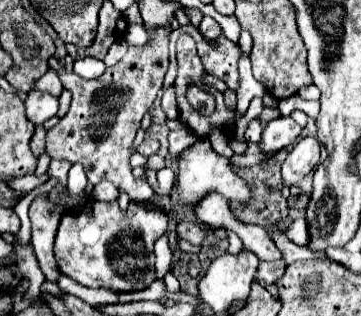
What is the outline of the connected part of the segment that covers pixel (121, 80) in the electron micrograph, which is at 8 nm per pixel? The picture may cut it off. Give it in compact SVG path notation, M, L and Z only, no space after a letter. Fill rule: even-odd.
M169 23L147 31L149 41L145 45L129 45L125 57L117 65L109 67L99 79L87 81L59 67L61 83L73 93L73 99L67 115L47 131L47 153L53 153L55 159L81 163L89 185L97 185L99 181L107 179L137 203L145 203L153 195L153 189L147 181L133 177L129 167L129 147L139 131L143 115L149 111L157 93L161 91L163 75L169 65L169 33Z

